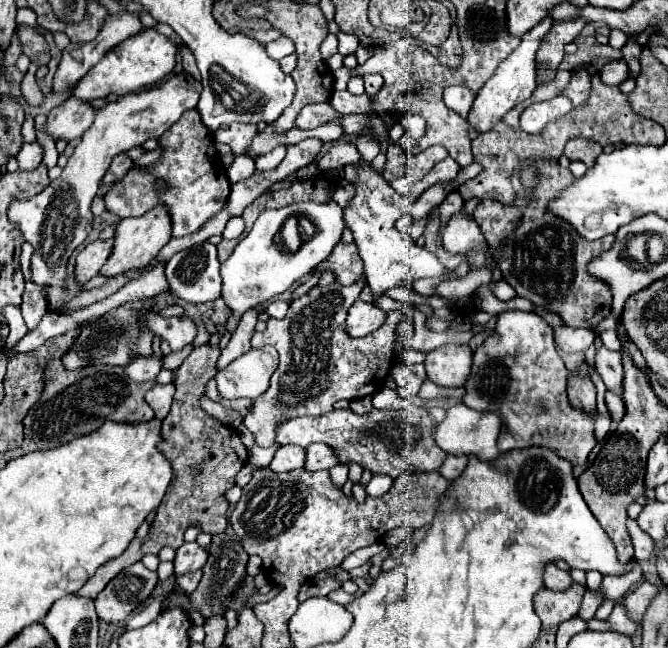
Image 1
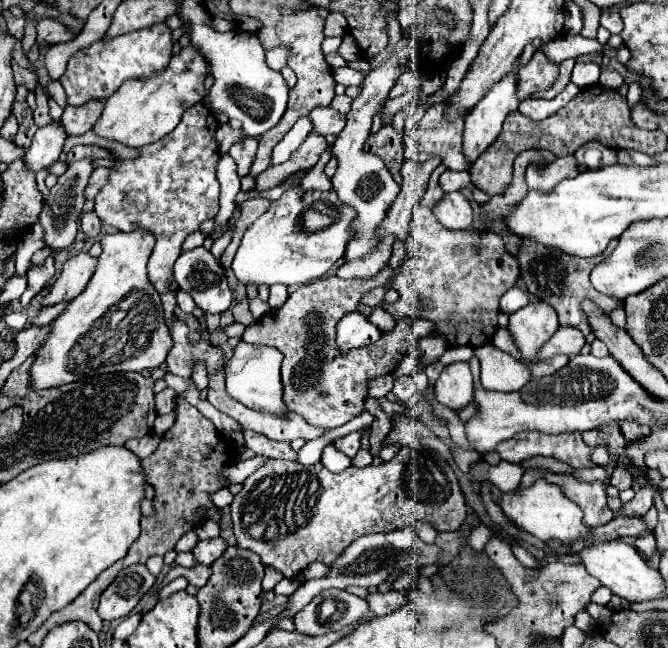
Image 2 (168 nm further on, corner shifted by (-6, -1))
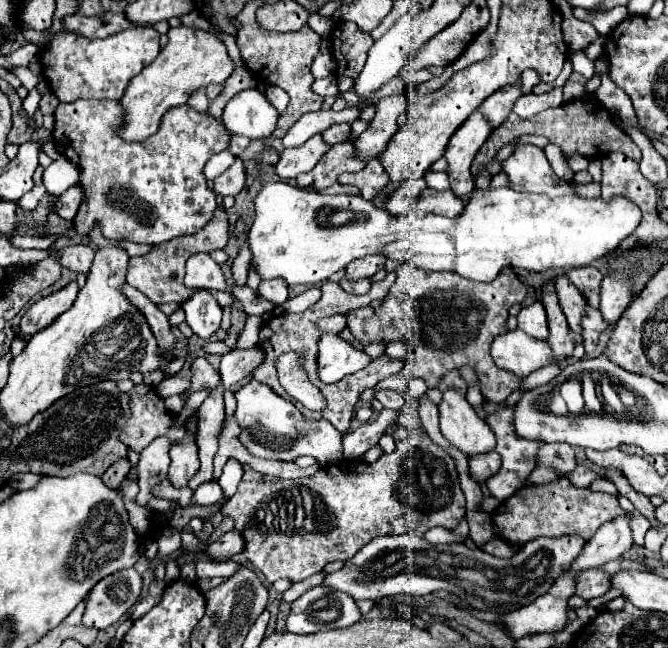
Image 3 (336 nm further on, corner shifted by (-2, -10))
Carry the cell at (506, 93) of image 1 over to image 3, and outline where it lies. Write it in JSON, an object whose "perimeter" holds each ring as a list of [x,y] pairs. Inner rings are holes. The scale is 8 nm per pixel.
{"perimeter":[[[474,111],[452,135],[444,155],[448,159],[448,177],[450,177],[450,189],[454,195],[462,197],[474,191],[470,165],[492,131],[494,129],[490,121],[480,111]]]}

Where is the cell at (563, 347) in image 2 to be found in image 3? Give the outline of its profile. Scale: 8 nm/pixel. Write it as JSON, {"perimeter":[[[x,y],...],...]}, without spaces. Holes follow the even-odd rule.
{"perimeter":[[[508,331],[494,339],[492,359],[500,369],[512,371],[520,377],[530,375],[532,371],[544,365],[560,365],[564,359],[556,359],[552,347],[546,341],[532,339],[524,331]]]}

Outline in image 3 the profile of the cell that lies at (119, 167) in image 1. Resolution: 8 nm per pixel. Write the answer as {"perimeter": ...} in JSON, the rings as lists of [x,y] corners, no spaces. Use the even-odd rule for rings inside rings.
{"perimeter":[[[74,185],[68,191],[64,191],[58,199],[60,199],[60,203],[58,203],[58,215],[62,219],[74,219],[74,215],[80,209],[80,201],[84,199],[84,189],[80,185]]]}

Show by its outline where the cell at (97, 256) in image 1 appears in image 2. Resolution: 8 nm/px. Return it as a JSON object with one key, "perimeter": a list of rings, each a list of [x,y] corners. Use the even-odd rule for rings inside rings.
{"perimeter":[[[80,252],[72,258],[68,258],[62,268],[62,274],[52,284],[52,290],[48,292],[48,296],[44,296],[42,306],[52,306],[58,302],[68,302],[68,300],[76,298],[88,284],[90,276],[94,274],[96,262],[98,260],[88,256],[86,252]]]}

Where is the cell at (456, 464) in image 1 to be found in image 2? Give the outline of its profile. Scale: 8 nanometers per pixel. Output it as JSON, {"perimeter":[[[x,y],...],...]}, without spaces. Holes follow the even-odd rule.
{"perimeter":[[[482,462],[474,470],[476,480],[490,480],[494,486],[498,486],[502,492],[512,492],[518,488],[520,478],[524,474],[522,464],[512,464],[512,462],[500,462],[498,466],[490,466]]]}

